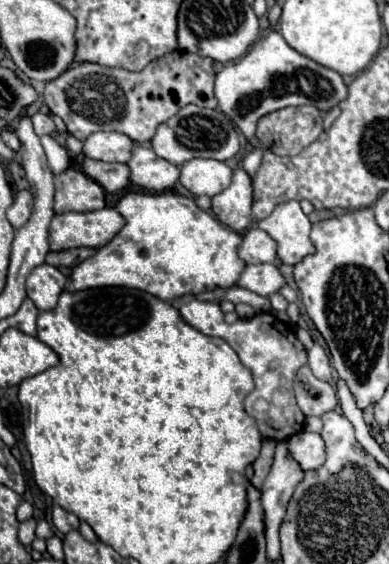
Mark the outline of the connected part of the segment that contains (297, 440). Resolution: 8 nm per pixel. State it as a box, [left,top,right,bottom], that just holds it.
[286,430,324,472]

